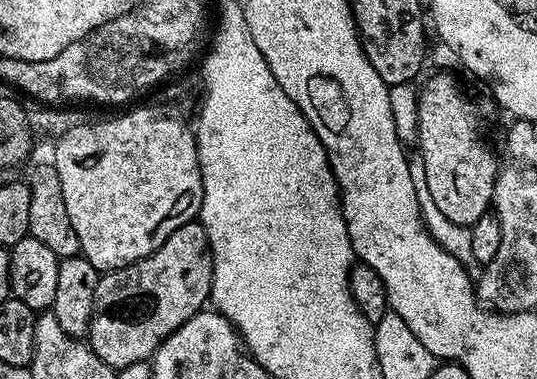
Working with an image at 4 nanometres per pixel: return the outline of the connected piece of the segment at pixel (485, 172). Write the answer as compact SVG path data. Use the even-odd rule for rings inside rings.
M436 73L424 89L419 90L419 101L417 103L417 135L418 155L424 161L426 171L426 187L430 187L430 196L434 204L442 210L442 215L450 219L450 223L458 223L471 227L482 219L484 213L489 212L492 205L492 196L496 190L496 179L498 176L498 157L488 150L484 137L480 134L480 113L476 105L460 90L460 85L448 73Z

